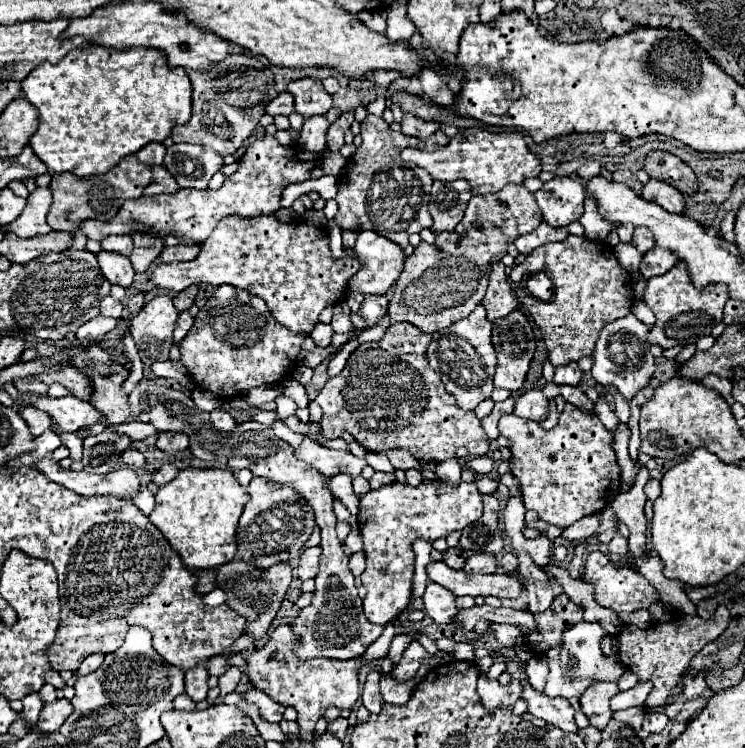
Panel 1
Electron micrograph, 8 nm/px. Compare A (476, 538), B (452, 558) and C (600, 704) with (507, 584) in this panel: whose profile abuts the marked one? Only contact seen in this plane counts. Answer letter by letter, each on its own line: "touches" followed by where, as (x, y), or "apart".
A: apart
B: touches (449, 565)
C: apart

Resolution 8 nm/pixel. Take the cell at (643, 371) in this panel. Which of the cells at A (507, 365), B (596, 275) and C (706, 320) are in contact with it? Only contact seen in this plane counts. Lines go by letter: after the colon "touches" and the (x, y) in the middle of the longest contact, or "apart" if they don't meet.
A: apart
B: touches (604, 328)
C: touches (648, 337)

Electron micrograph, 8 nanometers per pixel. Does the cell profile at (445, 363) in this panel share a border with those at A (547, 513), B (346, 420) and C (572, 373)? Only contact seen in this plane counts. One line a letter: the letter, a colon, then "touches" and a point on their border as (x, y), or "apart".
A: apart
B: touches (441, 378)
C: apart

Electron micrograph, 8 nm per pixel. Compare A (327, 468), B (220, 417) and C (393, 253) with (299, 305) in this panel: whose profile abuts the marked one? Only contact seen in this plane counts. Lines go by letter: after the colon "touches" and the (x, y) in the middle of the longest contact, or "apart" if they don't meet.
A: apart
B: apart
C: touches (356, 271)

